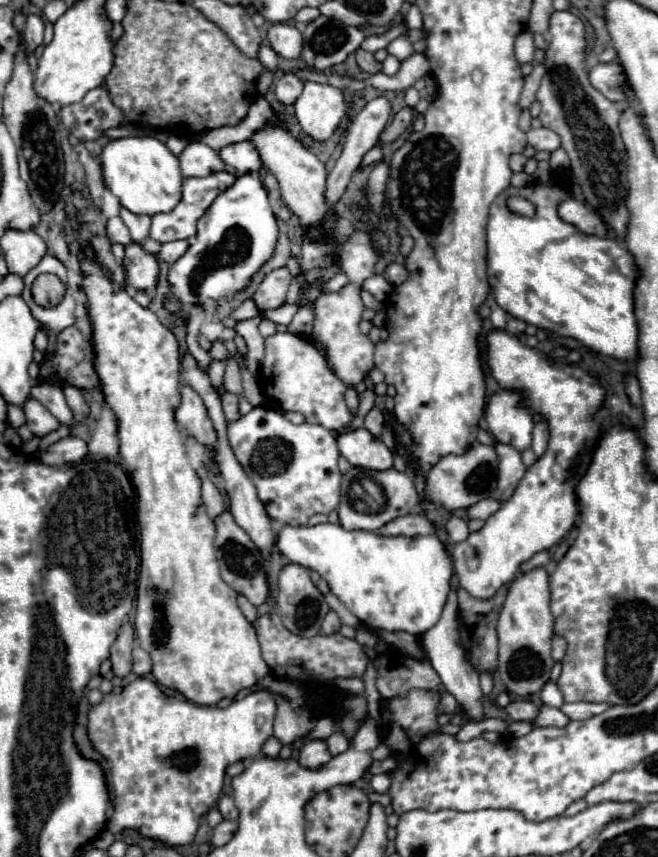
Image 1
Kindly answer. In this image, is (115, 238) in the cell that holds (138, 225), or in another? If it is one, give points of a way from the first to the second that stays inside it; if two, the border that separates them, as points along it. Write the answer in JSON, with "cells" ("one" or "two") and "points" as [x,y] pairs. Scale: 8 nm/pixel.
{"cells":"two","points":[[119,215],[119,217],[122,219],[122,222],[124,222],[124,224],[128,227],[128,230],[130,231],[130,236],[132,237],[133,241]]}

